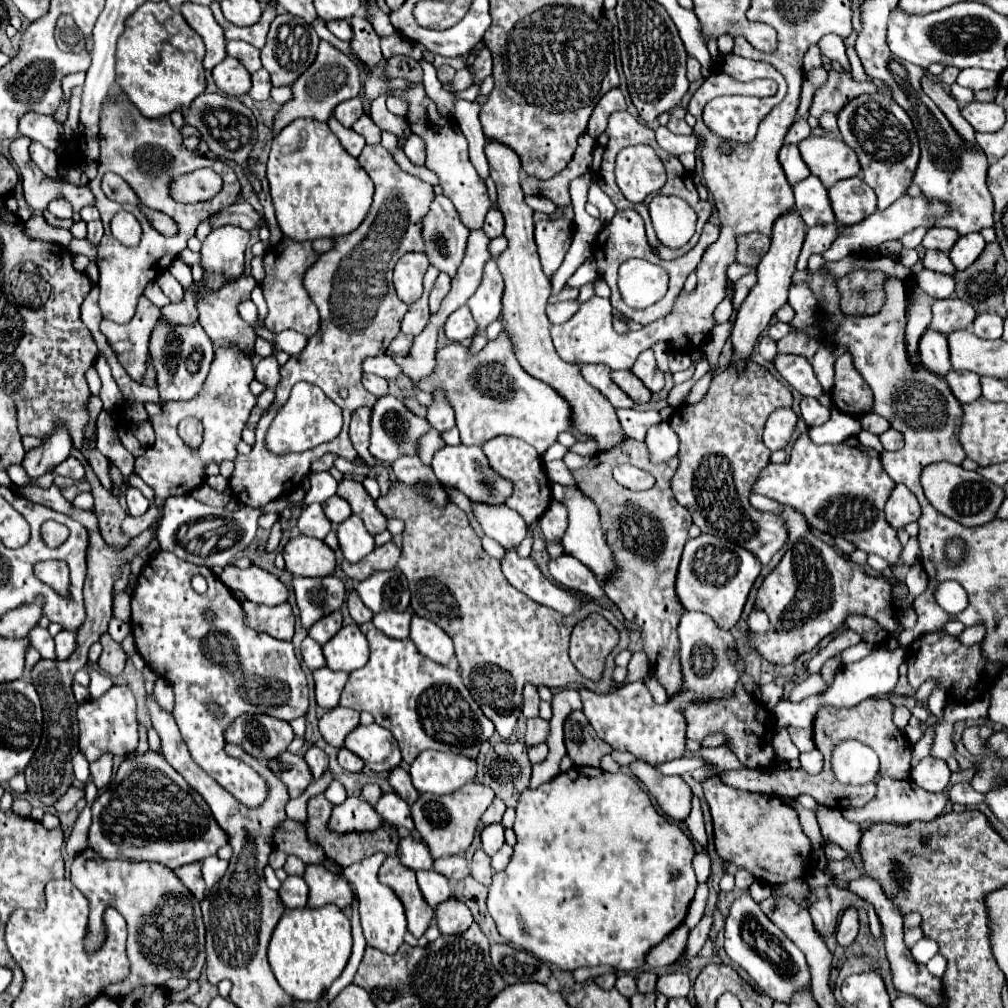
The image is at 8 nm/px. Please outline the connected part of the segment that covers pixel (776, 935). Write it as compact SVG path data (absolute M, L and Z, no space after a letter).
M749 893L737 897L731 905L725 925L725 951L735 963L739 963L749 973L749 977L759 985L759 989L775 1001L787 1003L793 993L811 985L811 973L803 951L799 951L795 943L783 937L779 927L775 927L765 917L765 913L751 899Z

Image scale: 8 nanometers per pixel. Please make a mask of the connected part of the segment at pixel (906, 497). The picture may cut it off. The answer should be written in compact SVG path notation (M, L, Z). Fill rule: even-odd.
M897 485L893 489L887 505L885 505L887 521L895 529L901 529L903 525L907 525L911 521L917 521L919 513L921 513L921 507L919 507L917 497L905 485Z

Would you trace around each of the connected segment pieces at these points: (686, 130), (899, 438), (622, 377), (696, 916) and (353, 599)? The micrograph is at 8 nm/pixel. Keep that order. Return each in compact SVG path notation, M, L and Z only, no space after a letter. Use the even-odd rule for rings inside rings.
M683 108L673 109L671 111L671 119L667 123L667 129L675 135L691 135L693 129L685 123L685 115L687 111Z
M893 427L889 431L885 431L879 439L881 439L885 451L899 451L903 447L903 435Z
M611 371L611 379L617 387L621 387L635 403L647 403L651 393L643 387L643 383L631 371Z
M701 883L698 885L693 901L691 902L687 917L684 923L693 929L699 923L705 913L706 902L708 899L709 888L707 883Z
M355 589L347 595L347 609L349 609L349 615L353 617L353 621L355 621L357 625L363 625L363 623L371 621L371 617L373 617L373 613L363 605L363 601L361 601L359 595L355 593Z

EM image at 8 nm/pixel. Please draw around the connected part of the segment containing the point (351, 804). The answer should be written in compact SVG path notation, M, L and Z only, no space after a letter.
M349 797L343 805L337 805L329 817L329 829L337 833L375 831L383 825L377 811L361 797Z

